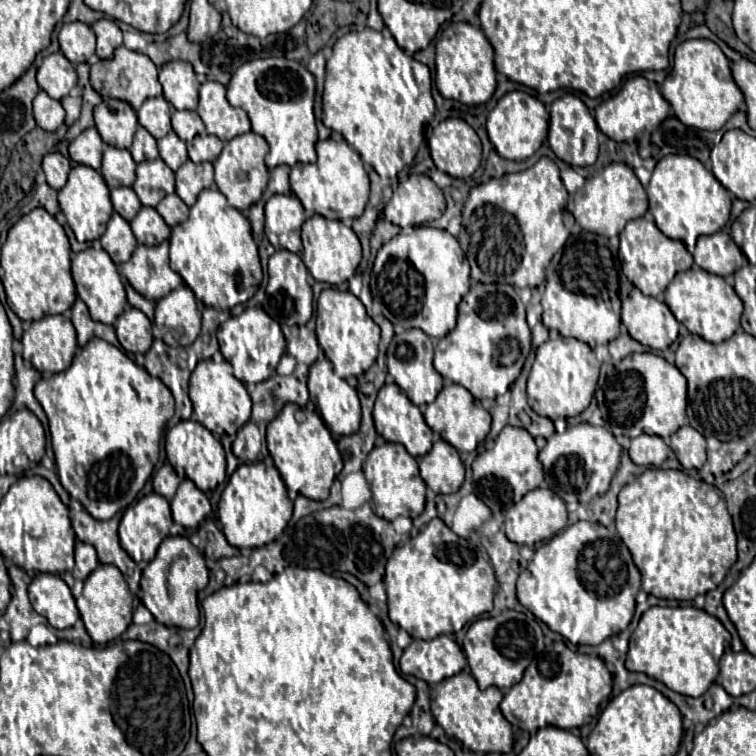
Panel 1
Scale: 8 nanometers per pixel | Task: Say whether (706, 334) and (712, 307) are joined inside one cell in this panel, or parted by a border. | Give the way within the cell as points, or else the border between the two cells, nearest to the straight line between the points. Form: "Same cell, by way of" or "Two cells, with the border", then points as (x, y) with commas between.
Same cell, by way of (708, 321)

